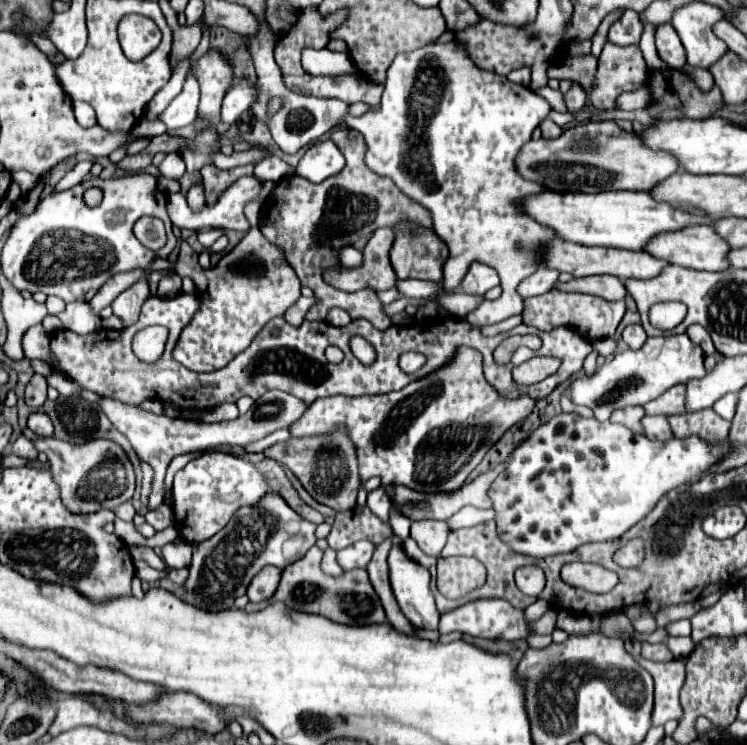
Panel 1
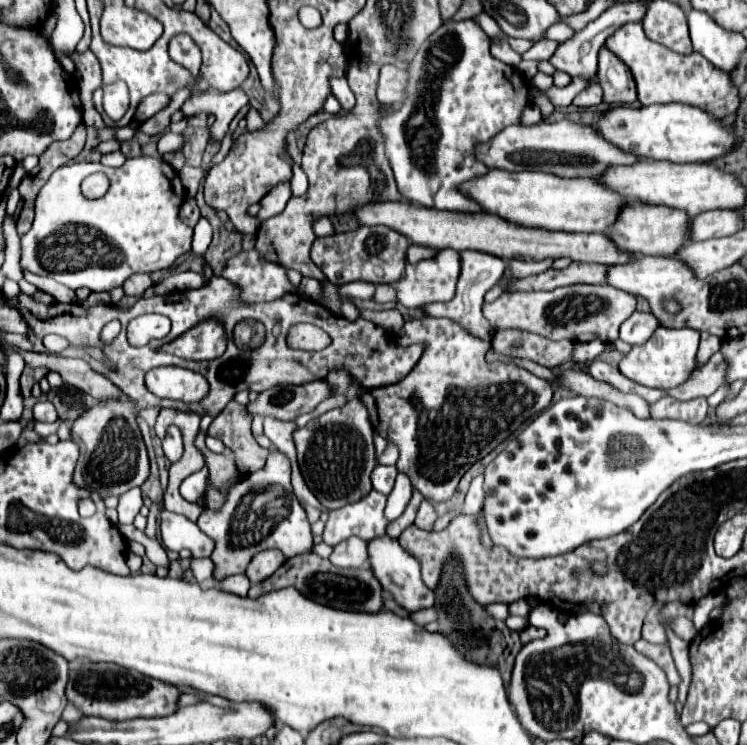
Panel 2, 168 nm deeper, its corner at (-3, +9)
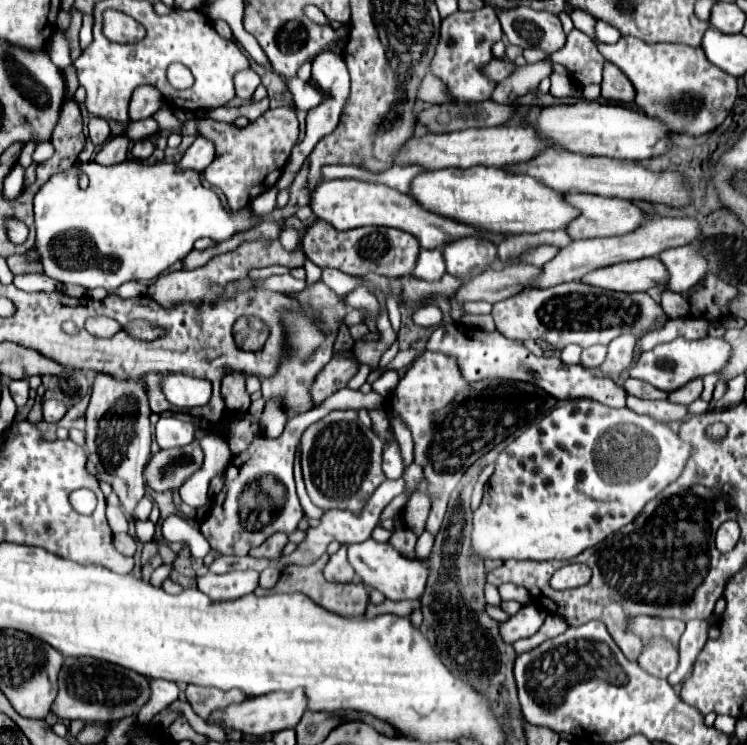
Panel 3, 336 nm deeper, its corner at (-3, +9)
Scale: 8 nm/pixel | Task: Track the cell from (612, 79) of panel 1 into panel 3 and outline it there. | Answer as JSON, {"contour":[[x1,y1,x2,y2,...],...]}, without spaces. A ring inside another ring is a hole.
{"contour":[[612,62,604,64,602,98,614,100,614,102,634,102,634,86,632,86,632,82]]}

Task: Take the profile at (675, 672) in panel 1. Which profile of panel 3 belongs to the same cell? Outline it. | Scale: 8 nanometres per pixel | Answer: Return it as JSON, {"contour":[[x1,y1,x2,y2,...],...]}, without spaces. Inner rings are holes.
{"contour":[[654,636,650,644,644,644,638,664,654,676,668,678,668,674,672,674,678,666,678,650,666,638]]}

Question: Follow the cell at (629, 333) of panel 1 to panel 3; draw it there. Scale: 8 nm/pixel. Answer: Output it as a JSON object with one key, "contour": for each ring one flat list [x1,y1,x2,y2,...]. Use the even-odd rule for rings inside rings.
{"contour":[[622,334,608,344,608,356,606,356,604,364,600,366,606,376,622,374,628,368,628,364,632,364,632,348,634,348,636,340,638,340,638,336,634,336,634,334]]}

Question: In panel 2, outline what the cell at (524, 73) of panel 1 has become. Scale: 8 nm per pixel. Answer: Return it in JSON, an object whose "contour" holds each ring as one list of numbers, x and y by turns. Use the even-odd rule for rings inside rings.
{"contour":[[540,40,540,42,536,42,528,52,524,52,522,58,524,58,524,60,536,60,536,62,540,62,540,60,550,60,550,56,554,54,554,50,556,50,558,46,560,46,560,44,554,42,554,40]]}

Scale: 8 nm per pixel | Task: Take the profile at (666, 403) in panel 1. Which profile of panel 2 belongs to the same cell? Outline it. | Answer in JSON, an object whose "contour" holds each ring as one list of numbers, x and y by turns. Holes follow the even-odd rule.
{"contour":[[716,352,700,370,694,370,692,376,678,388,668,390,676,400,692,400,698,396,710,396,724,384,724,356]]}

